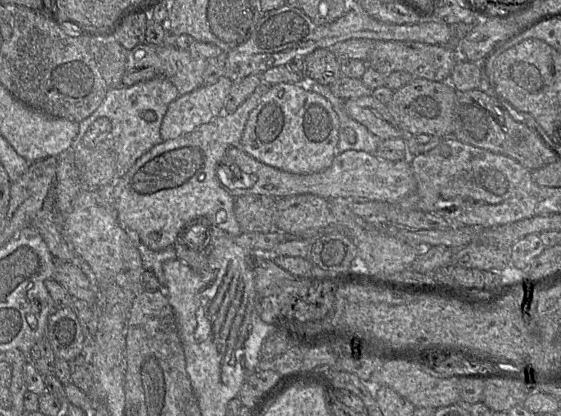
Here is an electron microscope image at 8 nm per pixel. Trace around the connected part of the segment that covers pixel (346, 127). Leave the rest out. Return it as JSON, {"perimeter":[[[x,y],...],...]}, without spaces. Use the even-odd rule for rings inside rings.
{"perimeter":[[[311,82],[307,84],[312,91],[325,97],[332,105],[339,118],[339,140],[335,156],[347,150],[364,151],[376,155],[382,139],[371,133],[364,125],[352,119],[344,109],[345,100],[335,96],[330,86]]]}

